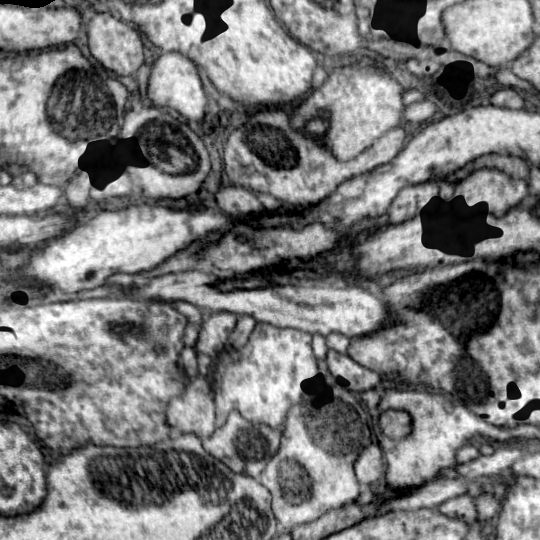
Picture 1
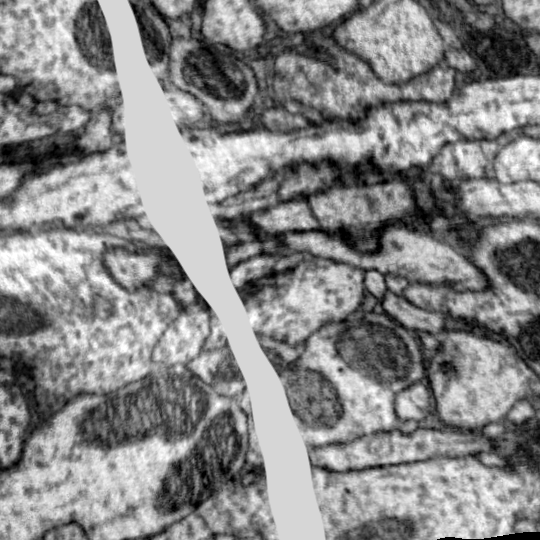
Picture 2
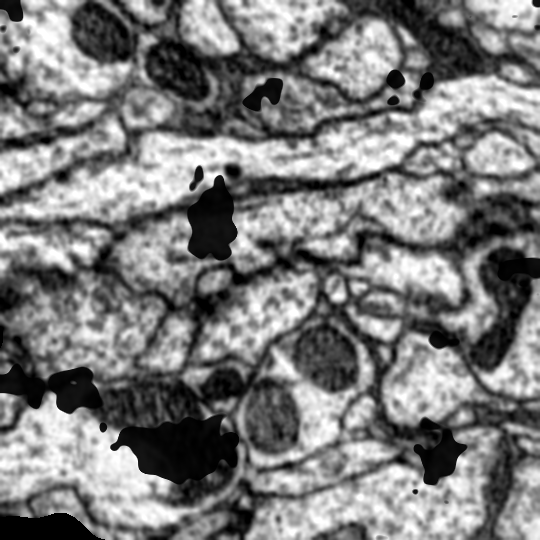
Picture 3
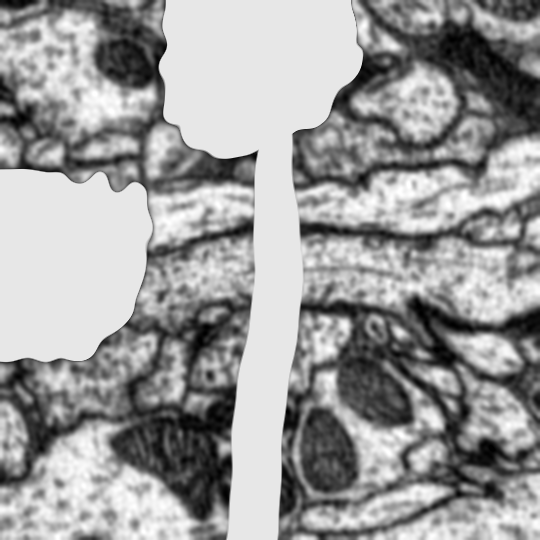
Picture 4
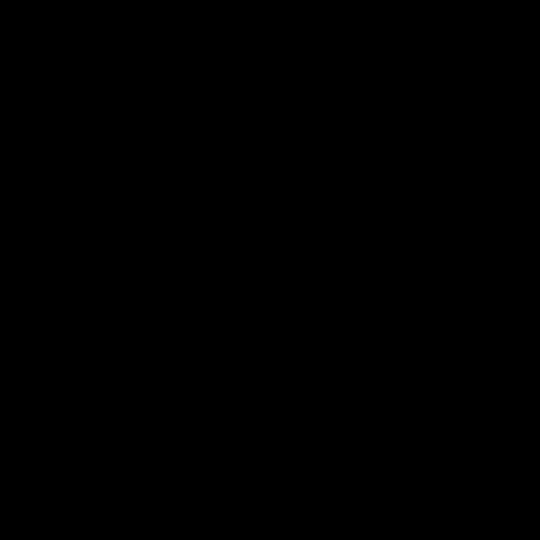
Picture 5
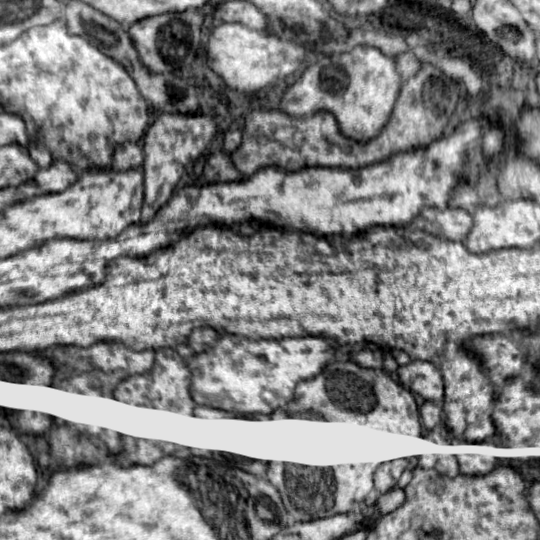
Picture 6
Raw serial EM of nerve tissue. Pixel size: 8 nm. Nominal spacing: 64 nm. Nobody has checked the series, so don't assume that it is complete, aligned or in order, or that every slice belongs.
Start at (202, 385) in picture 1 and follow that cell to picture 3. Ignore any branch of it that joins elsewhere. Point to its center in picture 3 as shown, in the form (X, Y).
(170, 350)

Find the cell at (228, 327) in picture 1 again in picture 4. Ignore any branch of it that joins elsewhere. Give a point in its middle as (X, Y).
(212, 315)

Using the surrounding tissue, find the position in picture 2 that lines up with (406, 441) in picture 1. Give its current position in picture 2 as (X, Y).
(461, 389)

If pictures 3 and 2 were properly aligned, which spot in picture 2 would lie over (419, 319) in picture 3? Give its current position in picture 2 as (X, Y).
(464, 313)

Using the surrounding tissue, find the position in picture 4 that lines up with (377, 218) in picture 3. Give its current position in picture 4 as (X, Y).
(421, 274)

